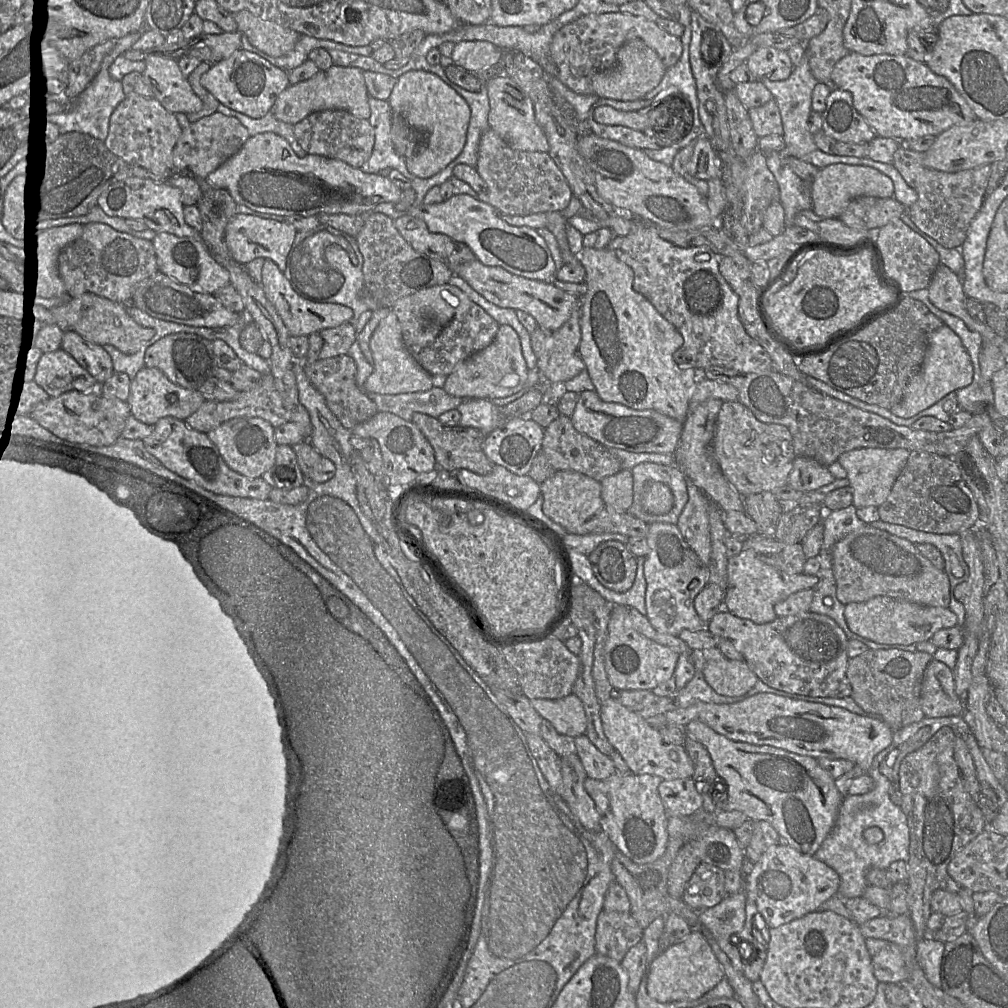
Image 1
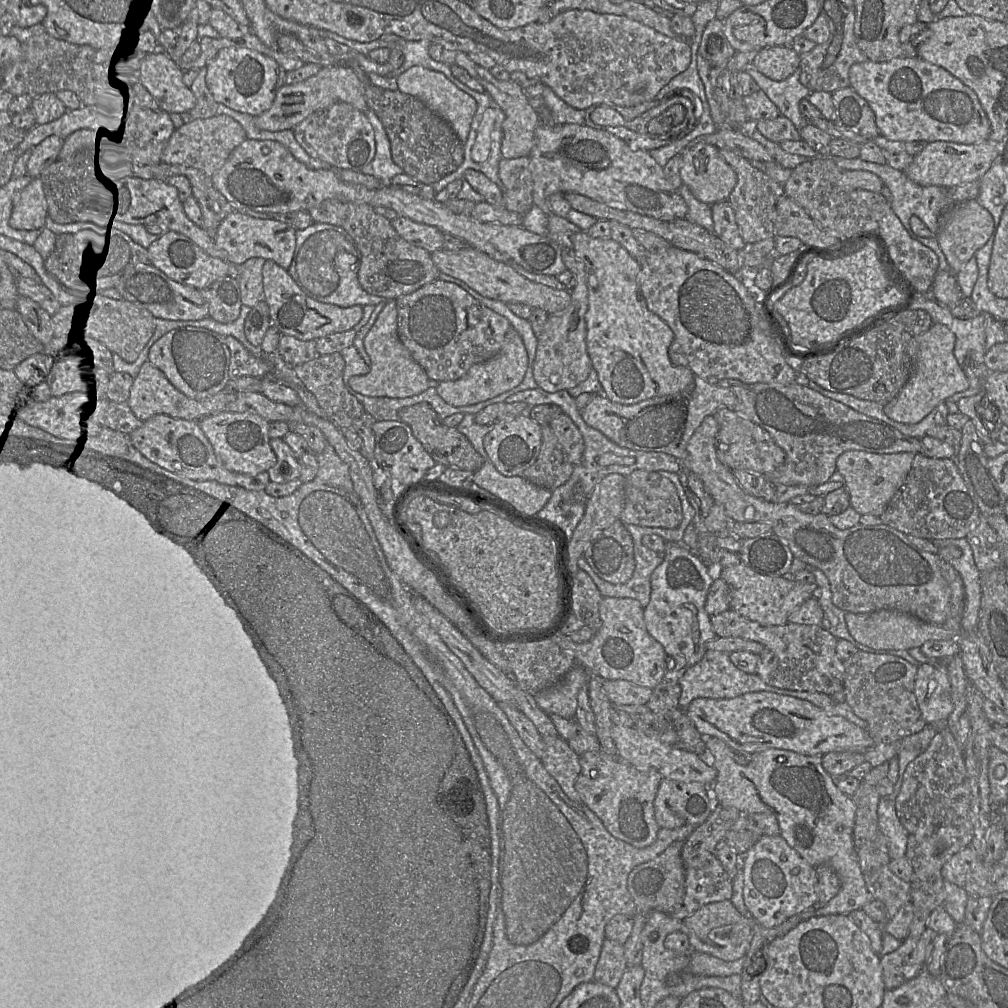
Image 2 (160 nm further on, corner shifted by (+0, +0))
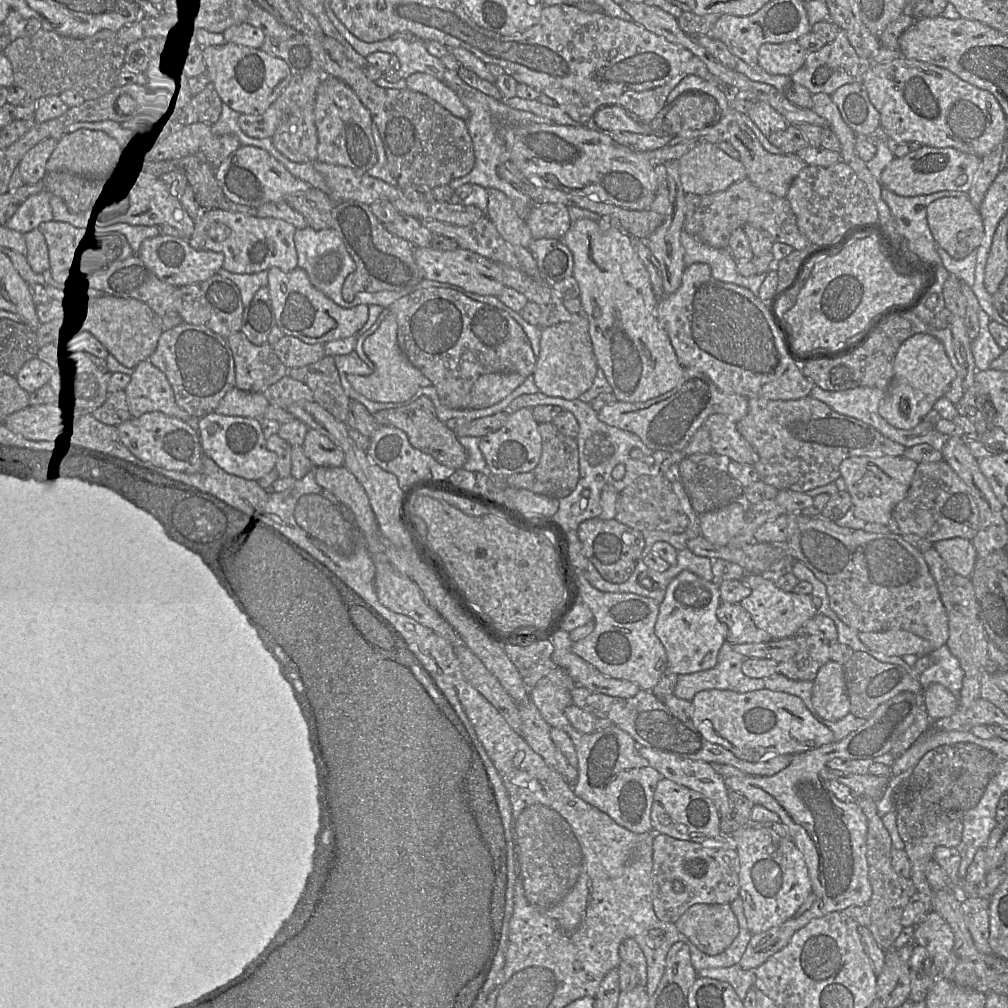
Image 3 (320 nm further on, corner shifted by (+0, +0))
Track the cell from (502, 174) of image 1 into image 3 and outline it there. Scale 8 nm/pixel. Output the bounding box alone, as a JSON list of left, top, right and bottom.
[524,203,572,240]

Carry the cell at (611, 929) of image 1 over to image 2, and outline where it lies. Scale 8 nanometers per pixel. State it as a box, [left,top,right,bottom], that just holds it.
[594,939,626,989]

